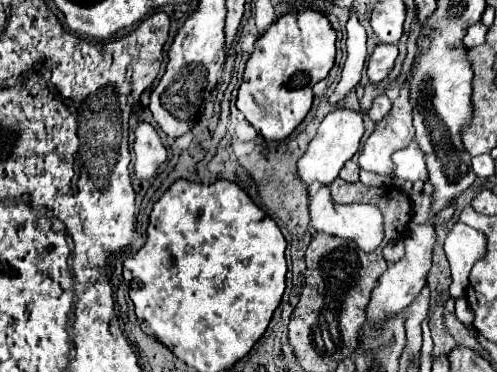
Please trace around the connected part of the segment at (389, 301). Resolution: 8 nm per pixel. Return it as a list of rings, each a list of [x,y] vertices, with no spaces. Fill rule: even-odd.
[[[411,222],[407,226],[409,236],[403,236],[403,244],[405,244],[405,256],[393,264],[393,268],[387,268],[383,272],[383,276],[377,280],[377,286],[373,288],[371,294],[371,302],[367,306],[367,320],[379,328],[389,316],[405,310],[413,298],[421,292],[421,288],[427,284],[427,272],[431,268],[431,252],[437,240],[435,234],[435,224],[425,222],[425,224],[415,224]]]

